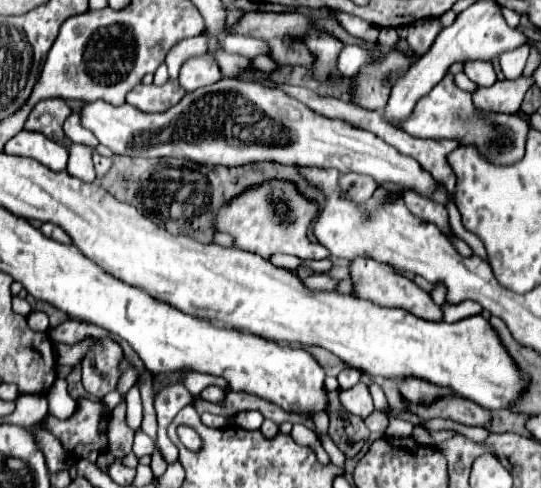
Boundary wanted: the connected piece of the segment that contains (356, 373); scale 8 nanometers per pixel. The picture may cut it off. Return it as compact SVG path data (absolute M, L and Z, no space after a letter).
M344 367L338 375L338 383L340 383L340 389L350 389L354 387L362 377L362 371L356 369L356 367Z

